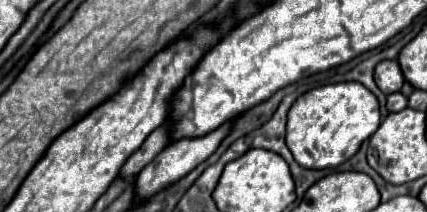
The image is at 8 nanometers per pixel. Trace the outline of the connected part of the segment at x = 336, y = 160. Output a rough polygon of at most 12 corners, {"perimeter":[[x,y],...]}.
{"perimeter":[[357,81],[289,109],[287,147],[307,169],[349,161],[381,123]]}

